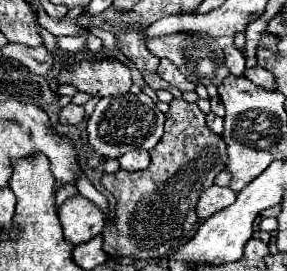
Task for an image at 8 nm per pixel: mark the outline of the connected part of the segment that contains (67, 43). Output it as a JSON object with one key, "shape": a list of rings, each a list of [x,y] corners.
{"shape":[[[82,31],[76,37],[58,37],[58,43],[60,43],[62,49],[68,49],[68,51],[86,49],[86,31]]]}

